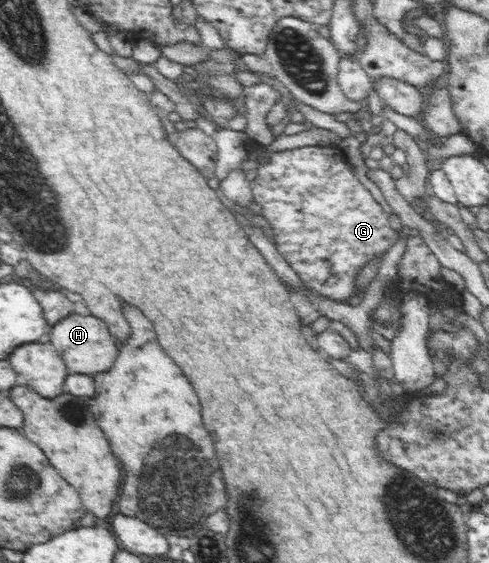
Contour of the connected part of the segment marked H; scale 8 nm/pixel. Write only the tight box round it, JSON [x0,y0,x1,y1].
[46,313,119,376]

